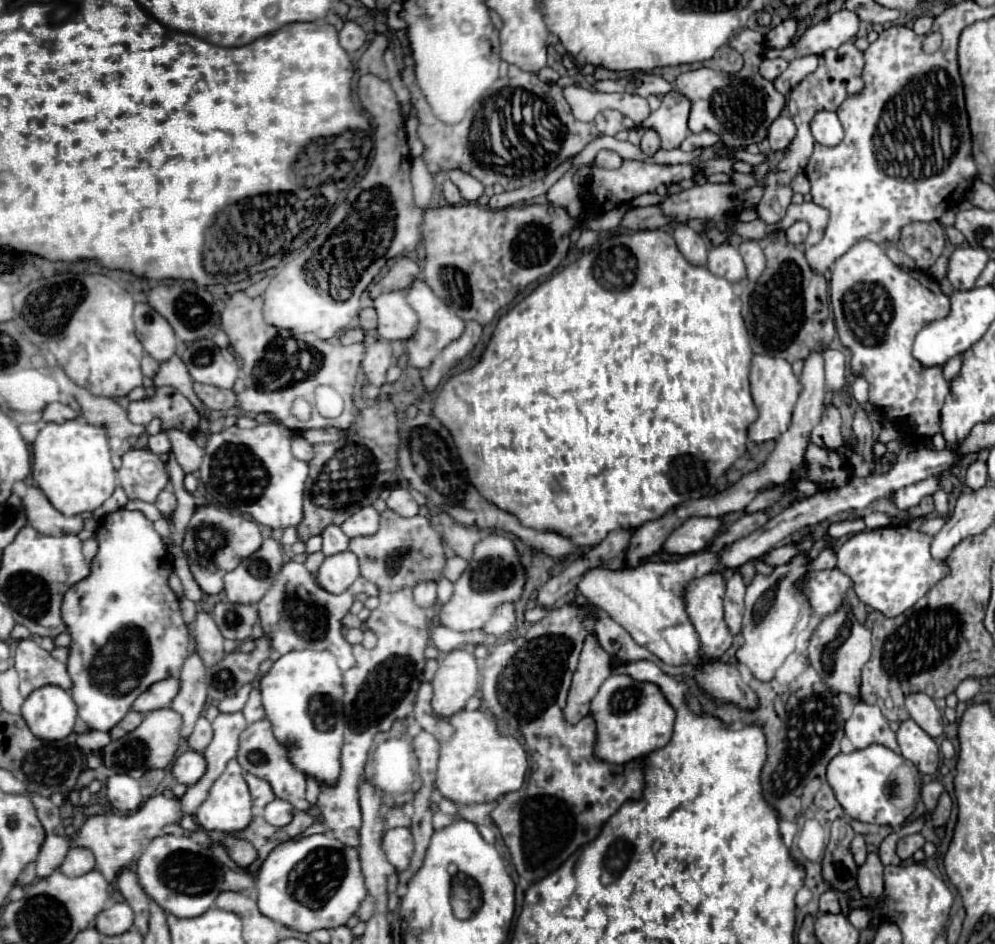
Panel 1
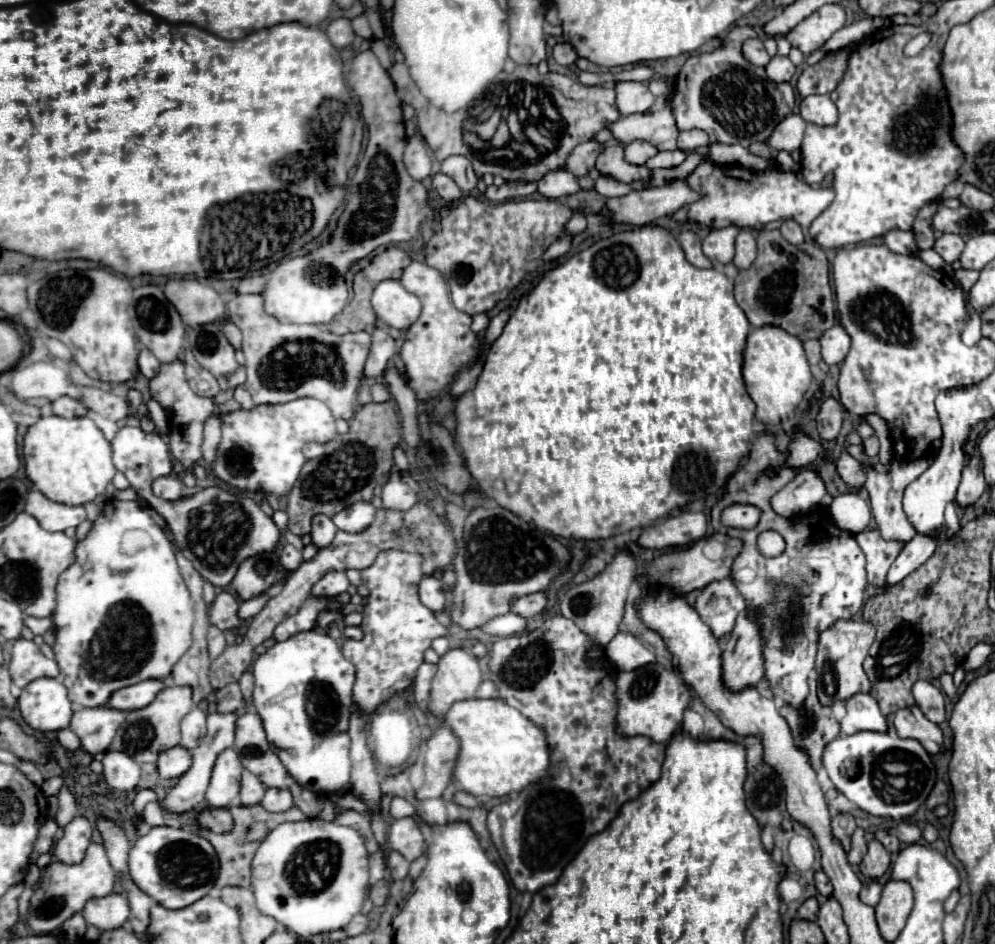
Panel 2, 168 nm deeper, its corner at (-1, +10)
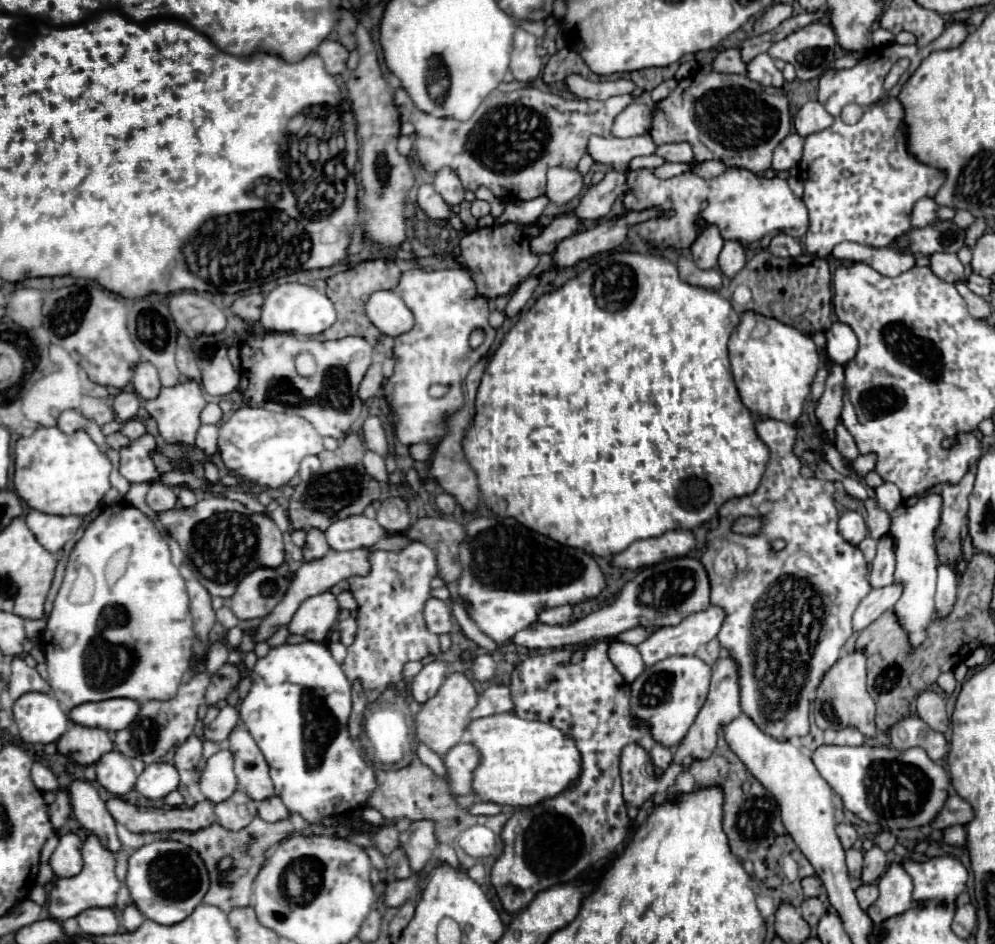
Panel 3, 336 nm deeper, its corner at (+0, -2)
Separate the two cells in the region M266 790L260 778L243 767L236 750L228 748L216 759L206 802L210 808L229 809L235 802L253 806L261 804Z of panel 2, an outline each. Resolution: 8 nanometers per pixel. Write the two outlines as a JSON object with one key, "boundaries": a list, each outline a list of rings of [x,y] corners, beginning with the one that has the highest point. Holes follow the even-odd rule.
{"boundaries":[[[[234,748],[220,753],[206,790],[206,802],[210,808],[229,809],[230,805],[238,802],[244,769]]],[[[244,769],[241,779],[241,788],[238,802],[244,806],[253,806],[261,804],[267,786],[262,784],[262,781],[255,773]]]]}

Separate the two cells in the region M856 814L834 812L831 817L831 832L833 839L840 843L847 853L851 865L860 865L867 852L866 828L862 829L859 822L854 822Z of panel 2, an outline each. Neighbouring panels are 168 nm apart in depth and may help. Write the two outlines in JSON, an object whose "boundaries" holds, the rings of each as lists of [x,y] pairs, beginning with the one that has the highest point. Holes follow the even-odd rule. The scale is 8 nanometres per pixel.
{"boundaries":[[[[834,812],[831,817],[831,832],[833,839],[840,843],[846,853],[851,850],[851,836],[855,832],[859,822],[854,822],[856,814]]],[[[859,825],[851,836],[851,850],[847,853],[847,857],[851,865],[860,865],[865,852],[867,852],[868,838],[865,836],[865,832],[866,828],[862,829],[862,825]]]]}

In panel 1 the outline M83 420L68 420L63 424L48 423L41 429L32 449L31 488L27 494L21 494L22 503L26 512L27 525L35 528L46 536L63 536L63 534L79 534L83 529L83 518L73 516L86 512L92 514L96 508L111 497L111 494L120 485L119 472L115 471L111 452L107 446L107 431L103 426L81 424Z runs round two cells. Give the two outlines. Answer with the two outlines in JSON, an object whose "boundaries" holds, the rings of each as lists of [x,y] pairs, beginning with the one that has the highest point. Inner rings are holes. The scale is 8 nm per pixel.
{"boundaries":[[[[83,420],[48,423],[31,444],[30,480],[43,491],[51,505],[65,516],[83,515],[83,512],[92,514],[120,485],[119,472],[115,471],[107,446],[106,428],[81,422]]],[[[31,483],[27,494],[21,494],[26,512],[27,525],[46,536],[63,536],[63,534],[79,534],[83,529],[81,516],[65,516],[58,512],[43,491]]]]}

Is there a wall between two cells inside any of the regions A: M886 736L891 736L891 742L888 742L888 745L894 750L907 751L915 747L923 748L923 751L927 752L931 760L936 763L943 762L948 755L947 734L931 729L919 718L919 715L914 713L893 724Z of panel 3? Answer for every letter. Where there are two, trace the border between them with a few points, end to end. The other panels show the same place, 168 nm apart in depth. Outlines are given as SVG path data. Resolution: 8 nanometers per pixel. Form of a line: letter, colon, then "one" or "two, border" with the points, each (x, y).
A: one

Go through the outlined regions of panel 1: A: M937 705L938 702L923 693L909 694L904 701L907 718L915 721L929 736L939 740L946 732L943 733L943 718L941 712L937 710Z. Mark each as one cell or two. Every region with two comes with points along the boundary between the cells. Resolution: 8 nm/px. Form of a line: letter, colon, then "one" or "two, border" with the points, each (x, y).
A: one

